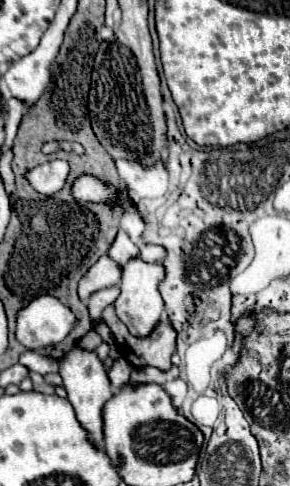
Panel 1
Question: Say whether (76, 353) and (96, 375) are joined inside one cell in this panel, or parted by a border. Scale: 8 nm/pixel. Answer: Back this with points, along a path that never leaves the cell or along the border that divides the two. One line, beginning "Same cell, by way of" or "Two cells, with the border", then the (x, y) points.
Same cell, by way of (88, 383)

